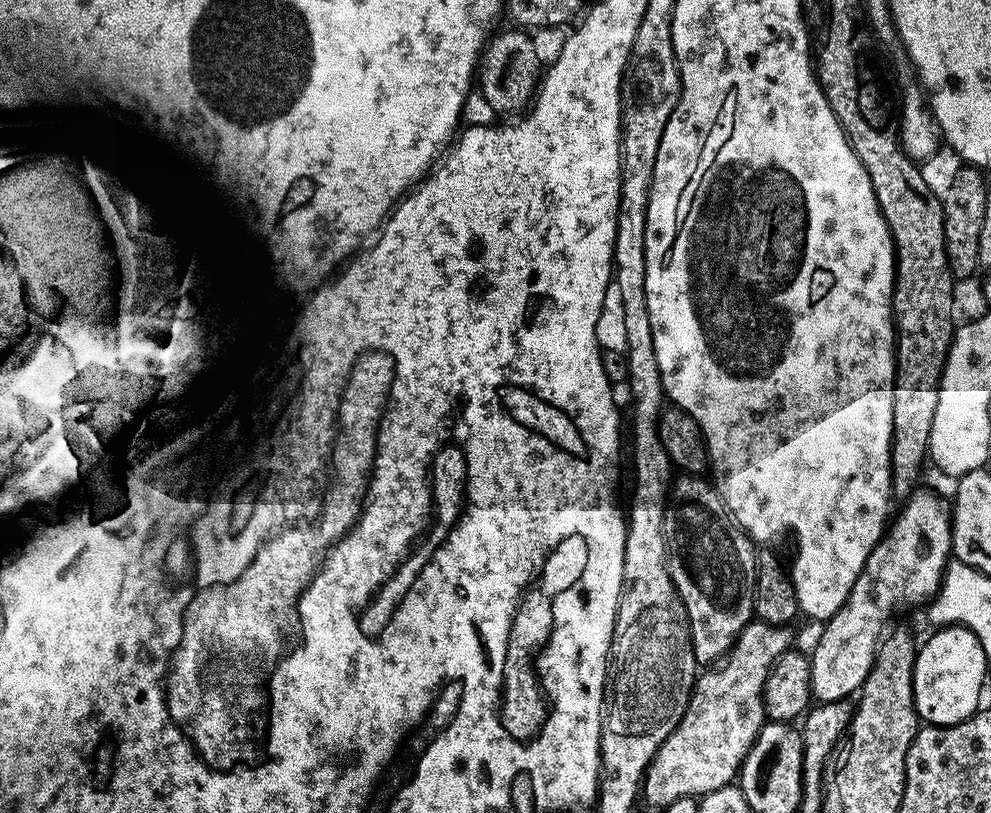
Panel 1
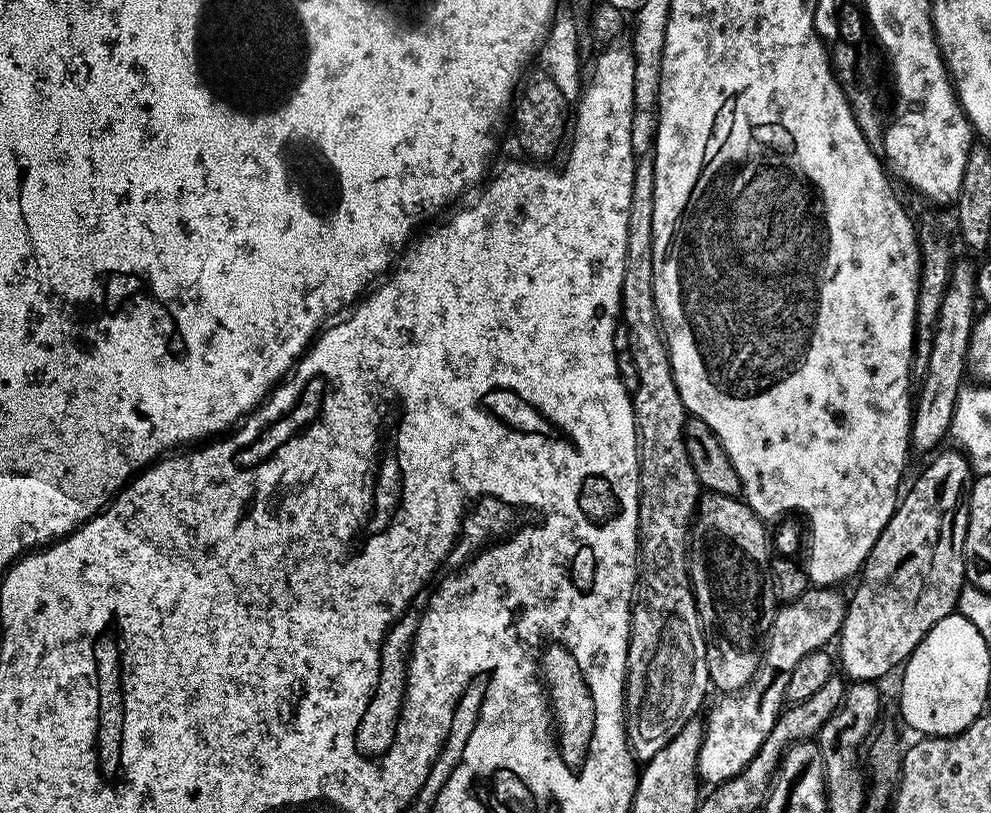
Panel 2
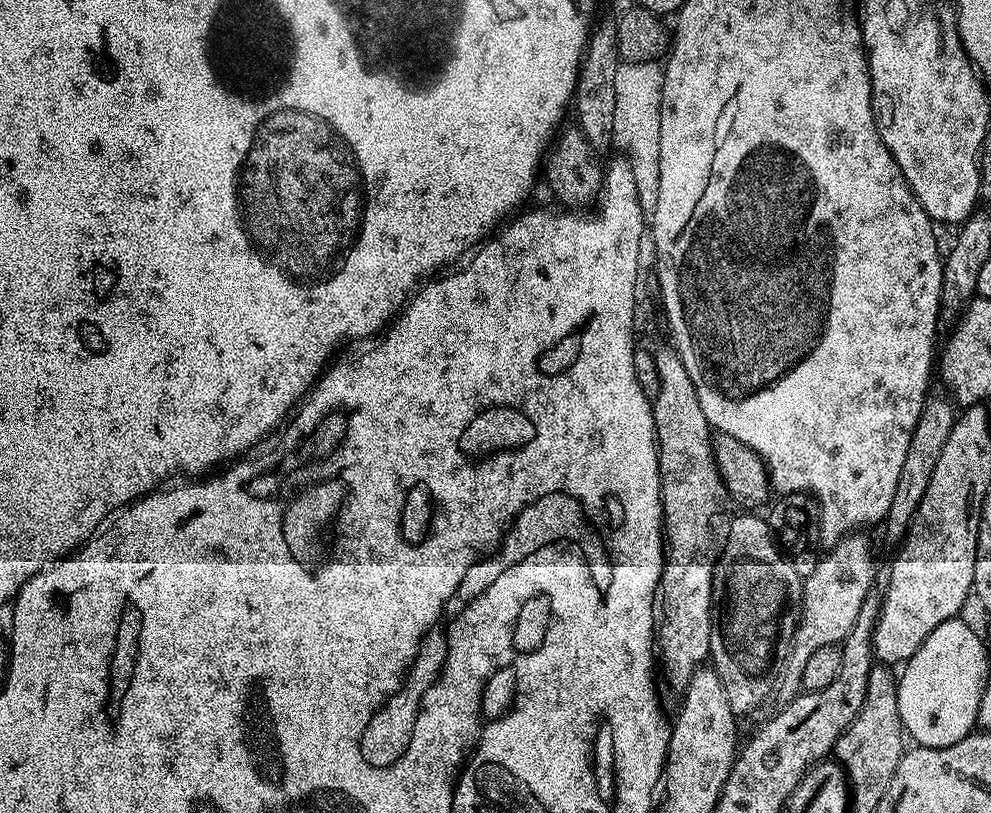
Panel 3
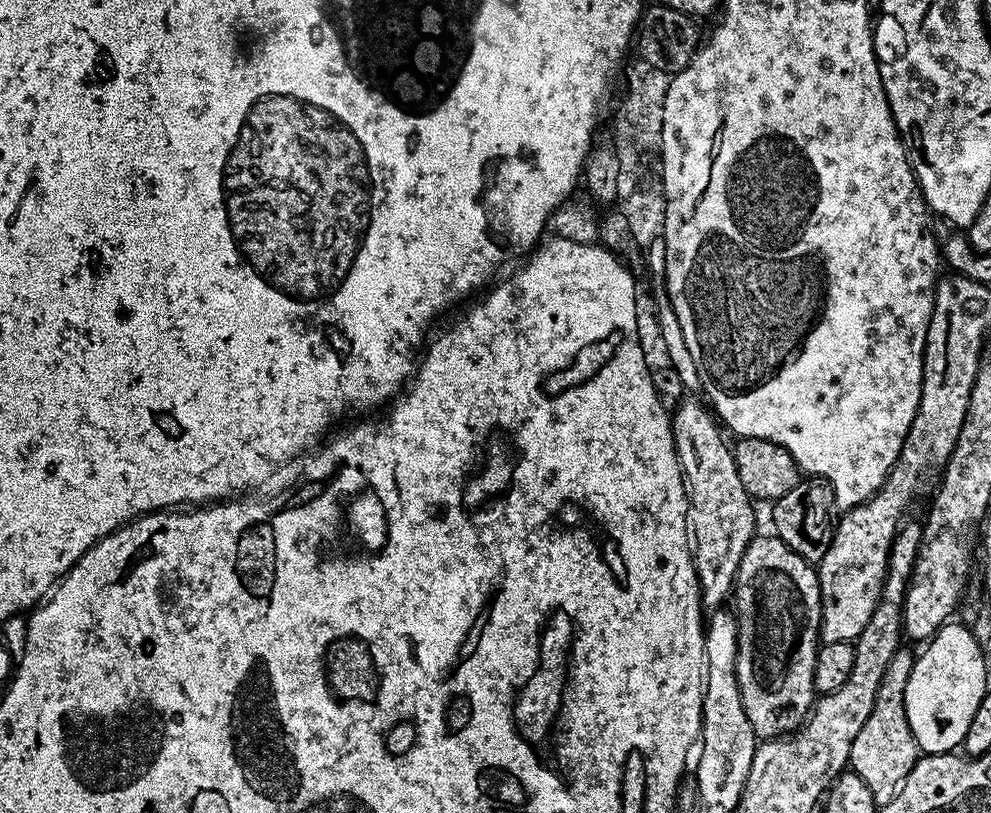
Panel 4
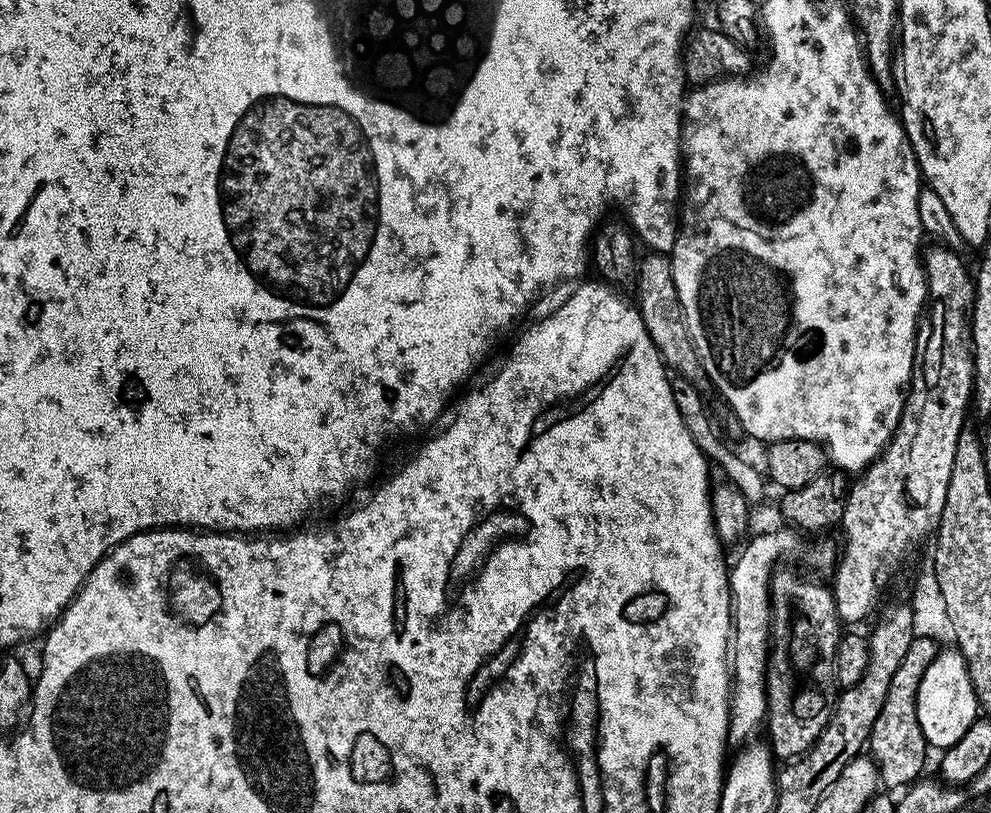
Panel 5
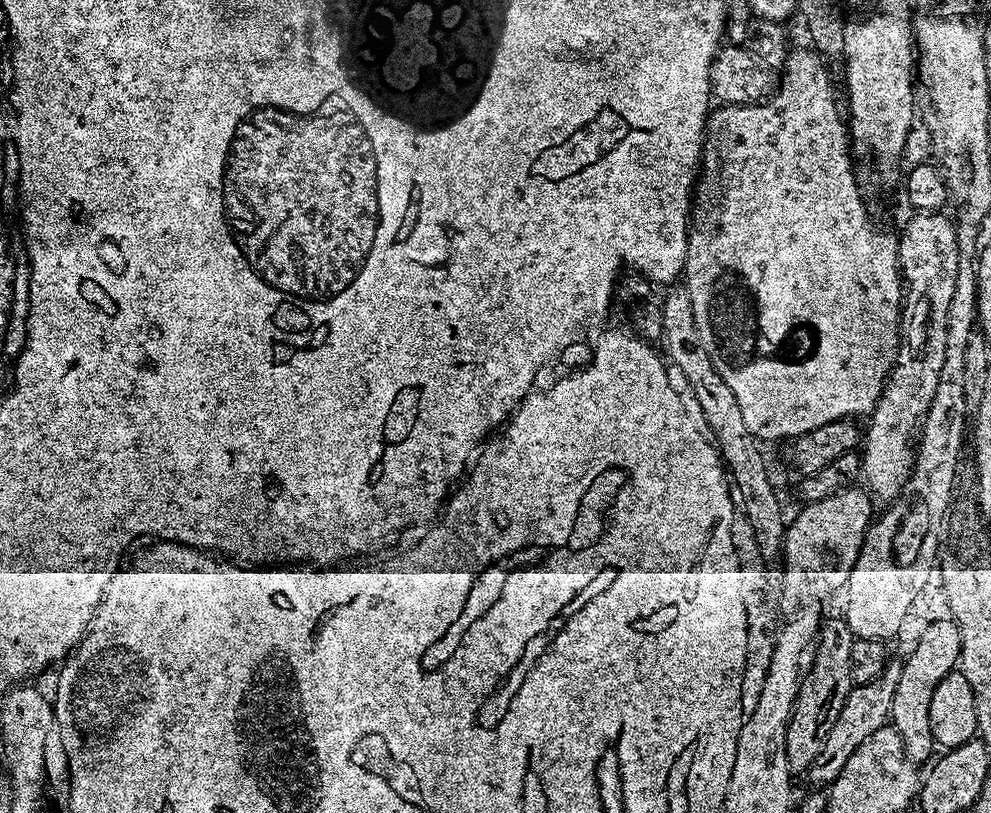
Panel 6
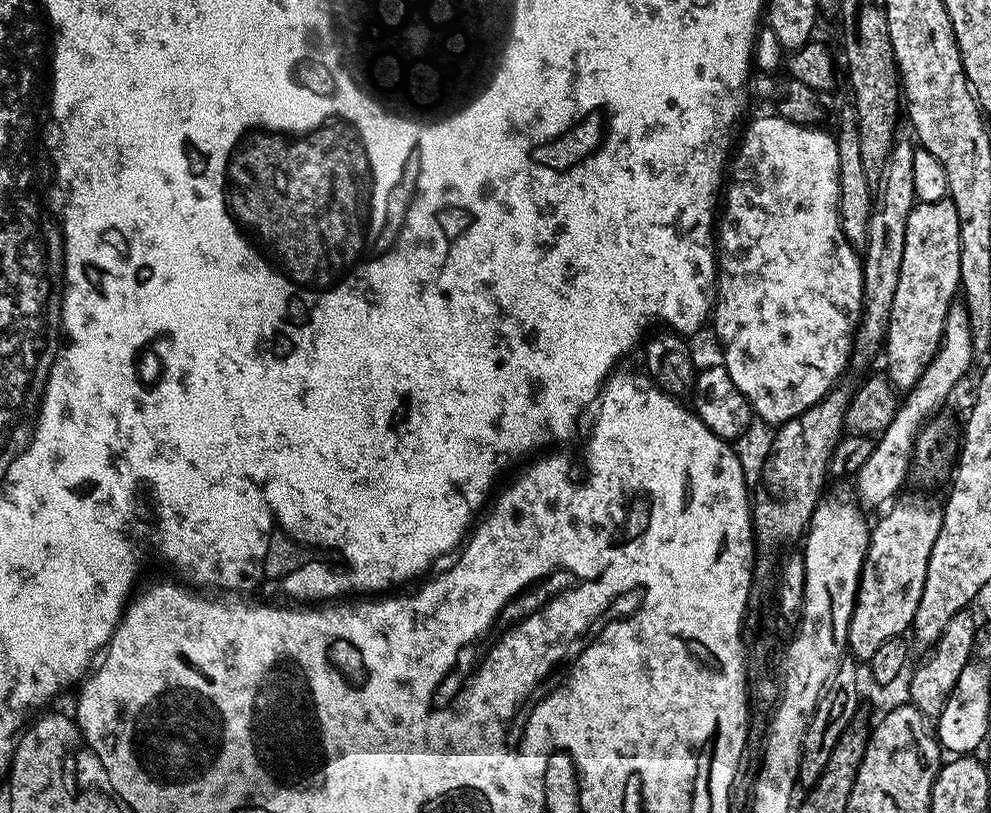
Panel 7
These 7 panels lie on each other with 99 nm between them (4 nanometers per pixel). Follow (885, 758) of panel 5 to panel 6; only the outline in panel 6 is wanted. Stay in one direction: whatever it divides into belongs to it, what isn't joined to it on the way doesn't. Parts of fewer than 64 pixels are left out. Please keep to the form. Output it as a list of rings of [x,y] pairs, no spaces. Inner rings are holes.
[[[951,618],[936,620],[923,631],[918,646],[913,653],[903,659],[900,664],[898,690],[894,694],[894,706],[890,717],[891,723],[904,739],[904,749],[911,760],[923,762],[931,761],[934,741],[930,726],[930,702],[934,692],[941,682],[951,672],[957,671],[962,650],[962,634],[956,621]]]

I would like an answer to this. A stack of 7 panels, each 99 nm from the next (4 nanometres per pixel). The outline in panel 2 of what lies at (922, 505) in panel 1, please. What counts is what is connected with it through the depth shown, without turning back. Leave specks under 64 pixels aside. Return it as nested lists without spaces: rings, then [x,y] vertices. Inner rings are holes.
[[[960,450],[953,451],[954,452],[941,451],[929,459],[933,460],[929,462],[928,469],[913,482],[912,489],[910,489],[909,492],[907,489],[907,491],[899,497],[896,505],[896,513],[890,518],[890,522],[886,522],[886,526],[882,530],[878,542],[874,542],[868,559],[864,561],[864,567],[858,576],[860,585],[857,586],[856,593],[850,596],[850,599],[847,601],[844,609],[844,621],[840,627],[840,635],[838,637],[838,645],[840,644],[838,664],[839,667],[840,664],[844,667],[845,674],[843,673],[843,675],[847,677],[849,681],[880,682],[880,679],[882,679],[891,668],[899,669],[901,665],[903,665],[910,653],[920,645],[922,638],[934,625],[942,622],[942,618],[946,618],[950,613],[957,611],[960,603],[960,591],[966,586],[964,578],[964,543],[966,542],[966,526],[968,525],[968,497],[966,493],[974,479],[974,473],[963,452]]]

